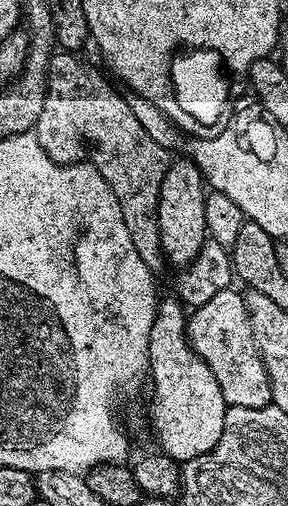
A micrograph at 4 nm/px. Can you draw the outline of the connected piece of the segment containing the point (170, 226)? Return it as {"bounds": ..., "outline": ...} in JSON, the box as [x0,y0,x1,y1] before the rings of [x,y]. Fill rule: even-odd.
{"bounds":[157,158,207,270],"outline":[[[177,158],[172,161],[163,178],[157,203],[157,225],[161,239],[161,254],[166,261],[174,264],[174,269],[181,270],[192,264],[201,248],[207,243],[203,206],[207,195],[207,185],[200,170],[191,159]]]}

